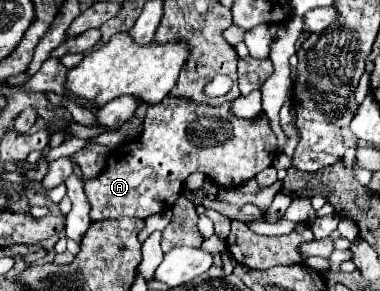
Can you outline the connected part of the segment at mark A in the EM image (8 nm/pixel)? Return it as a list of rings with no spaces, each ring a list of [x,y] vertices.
[[[169,96],[163,98],[157,106],[149,106],[145,112],[141,136],[137,140],[125,142],[123,146],[111,150],[103,172],[91,182],[85,182],[83,190],[91,204],[91,212],[89,212],[91,222],[119,220],[125,216],[145,220],[147,216],[169,210],[183,192],[183,180],[193,172],[205,174],[211,182],[215,182],[221,188],[235,188],[245,180],[255,178],[261,170],[269,168],[277,154],[277,136],[271,130],[269,120],[261,116],[253,120],[235,118],[229,112],[229,104],[231,102],[225,102],[215,108],[207,104],[199,104],[199,114],[197,114],[197,106],[193,102]]]

